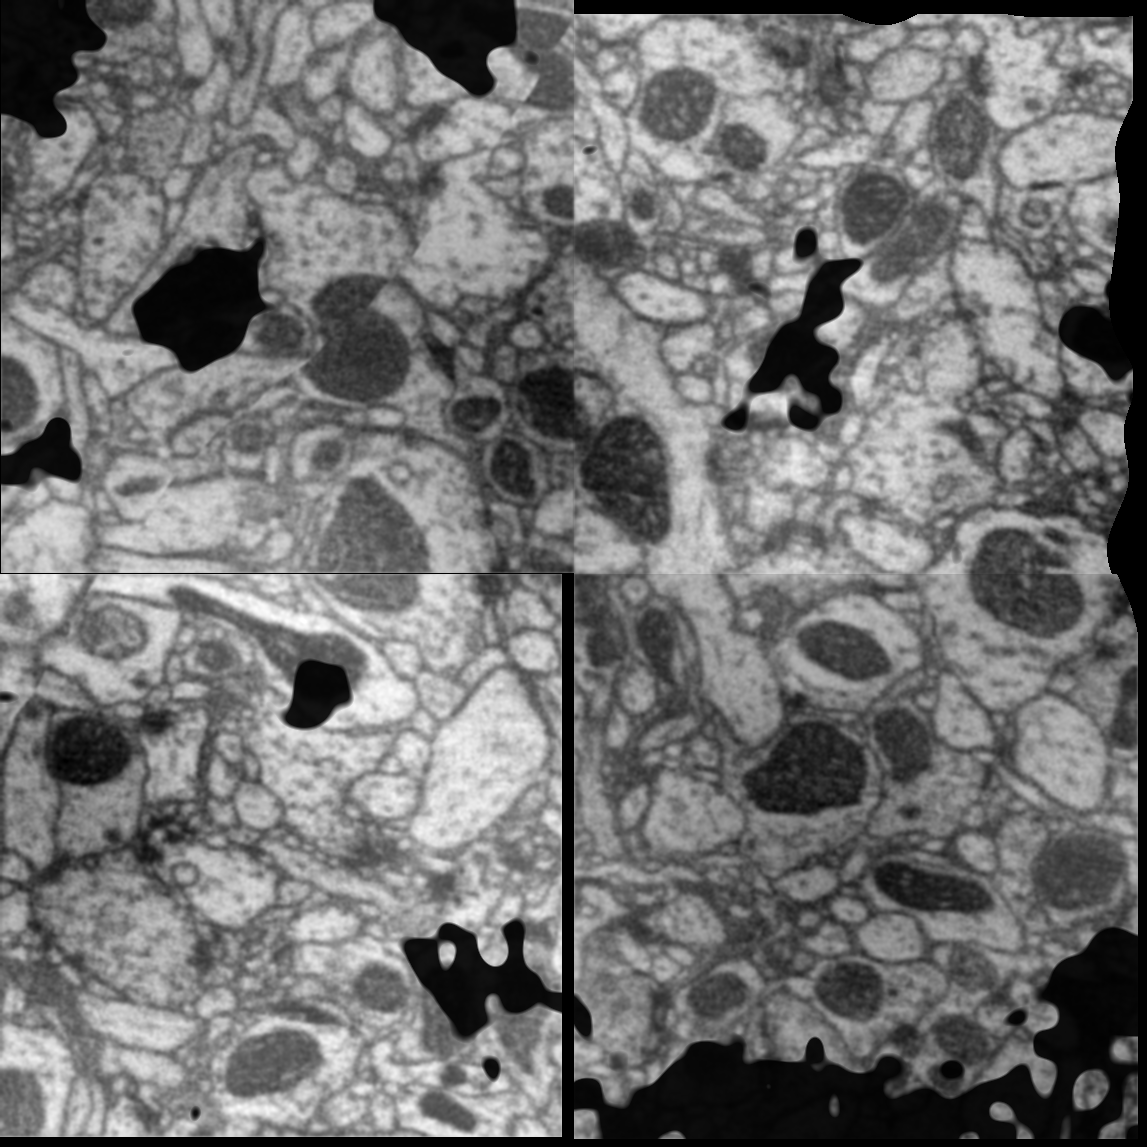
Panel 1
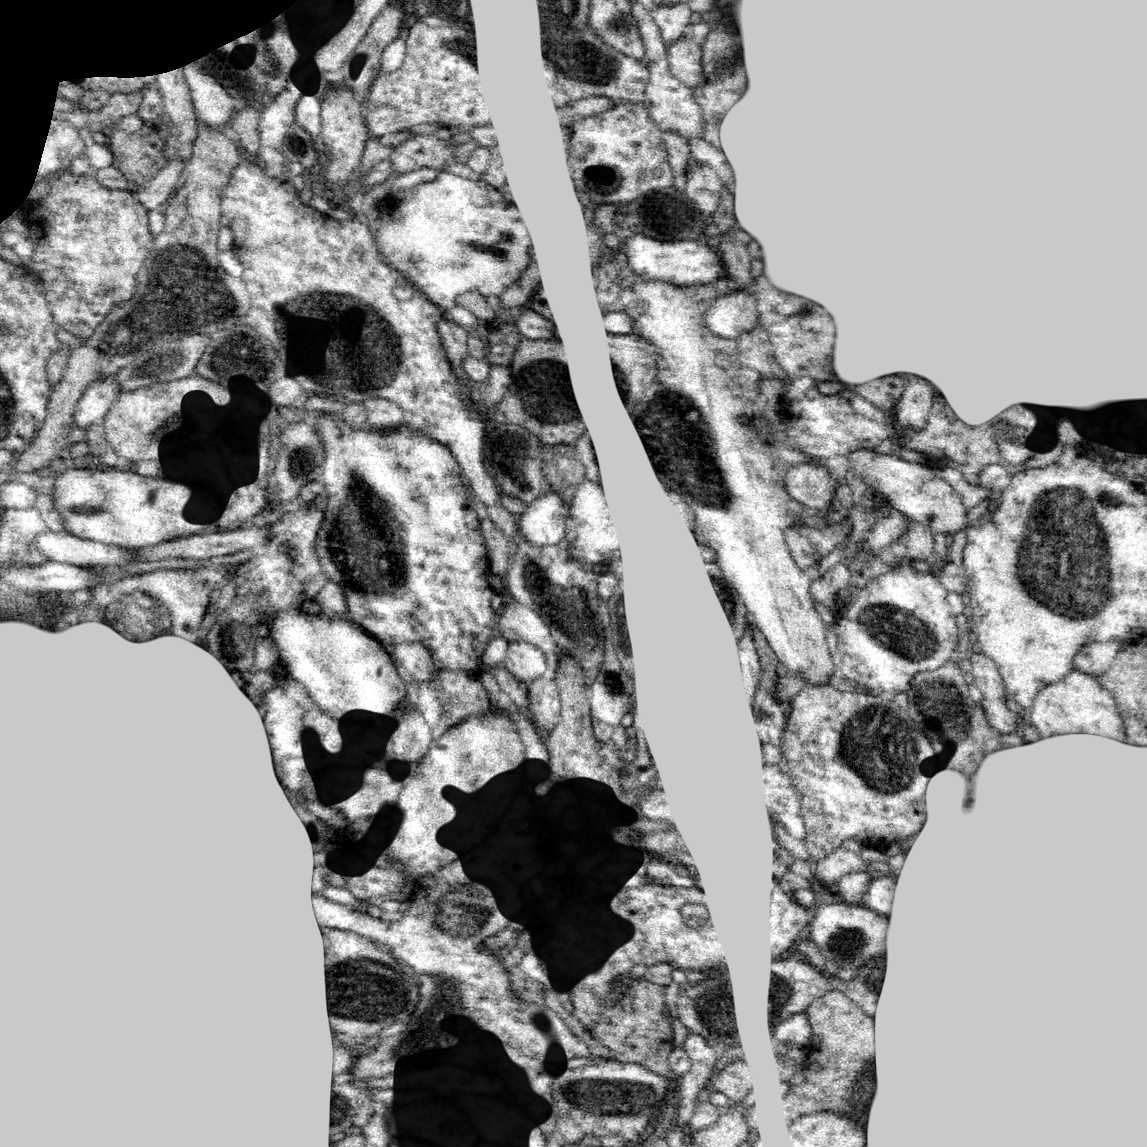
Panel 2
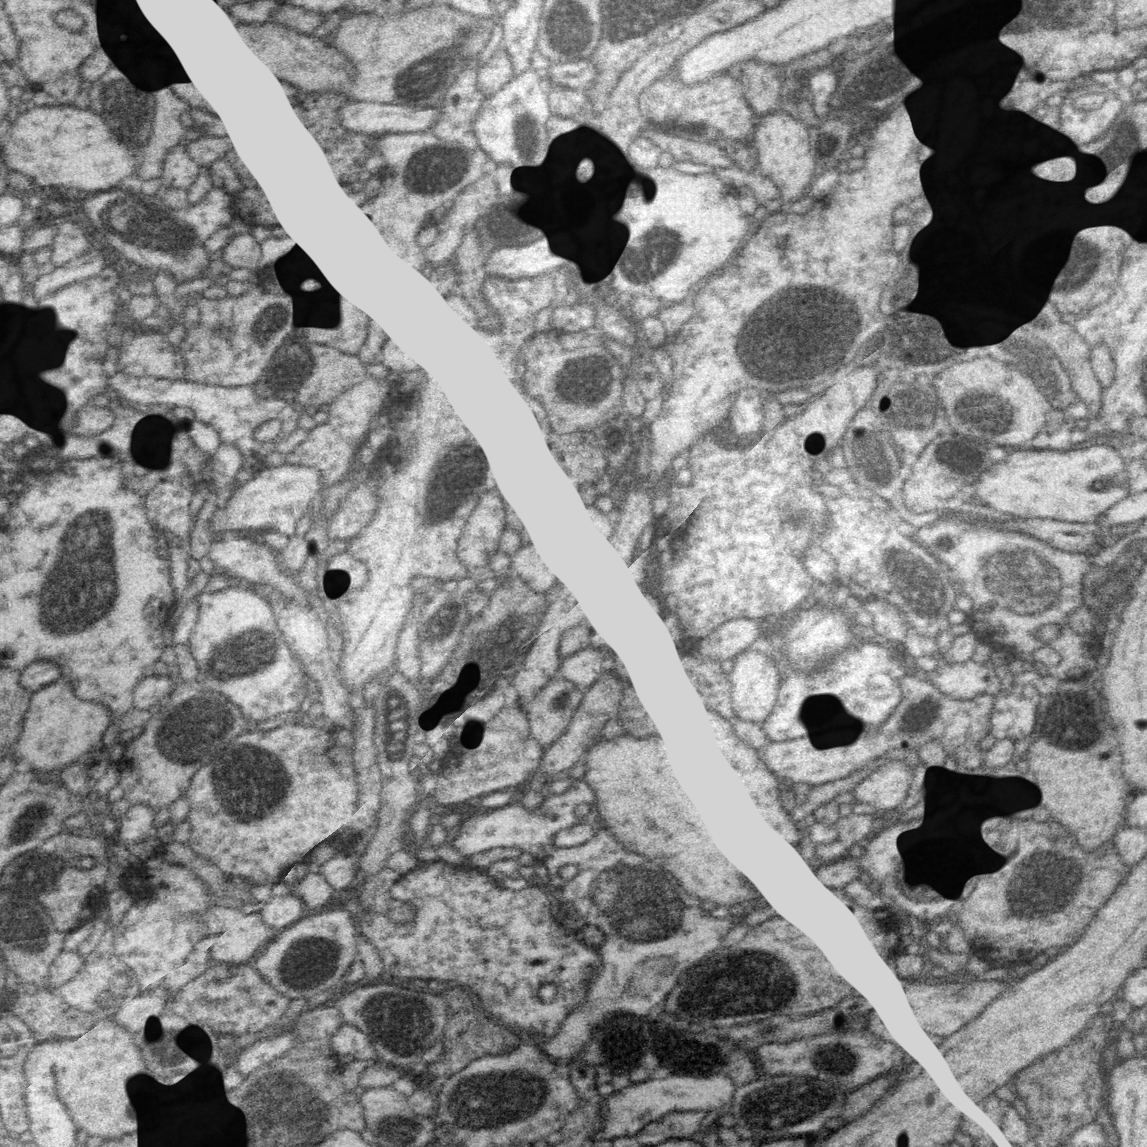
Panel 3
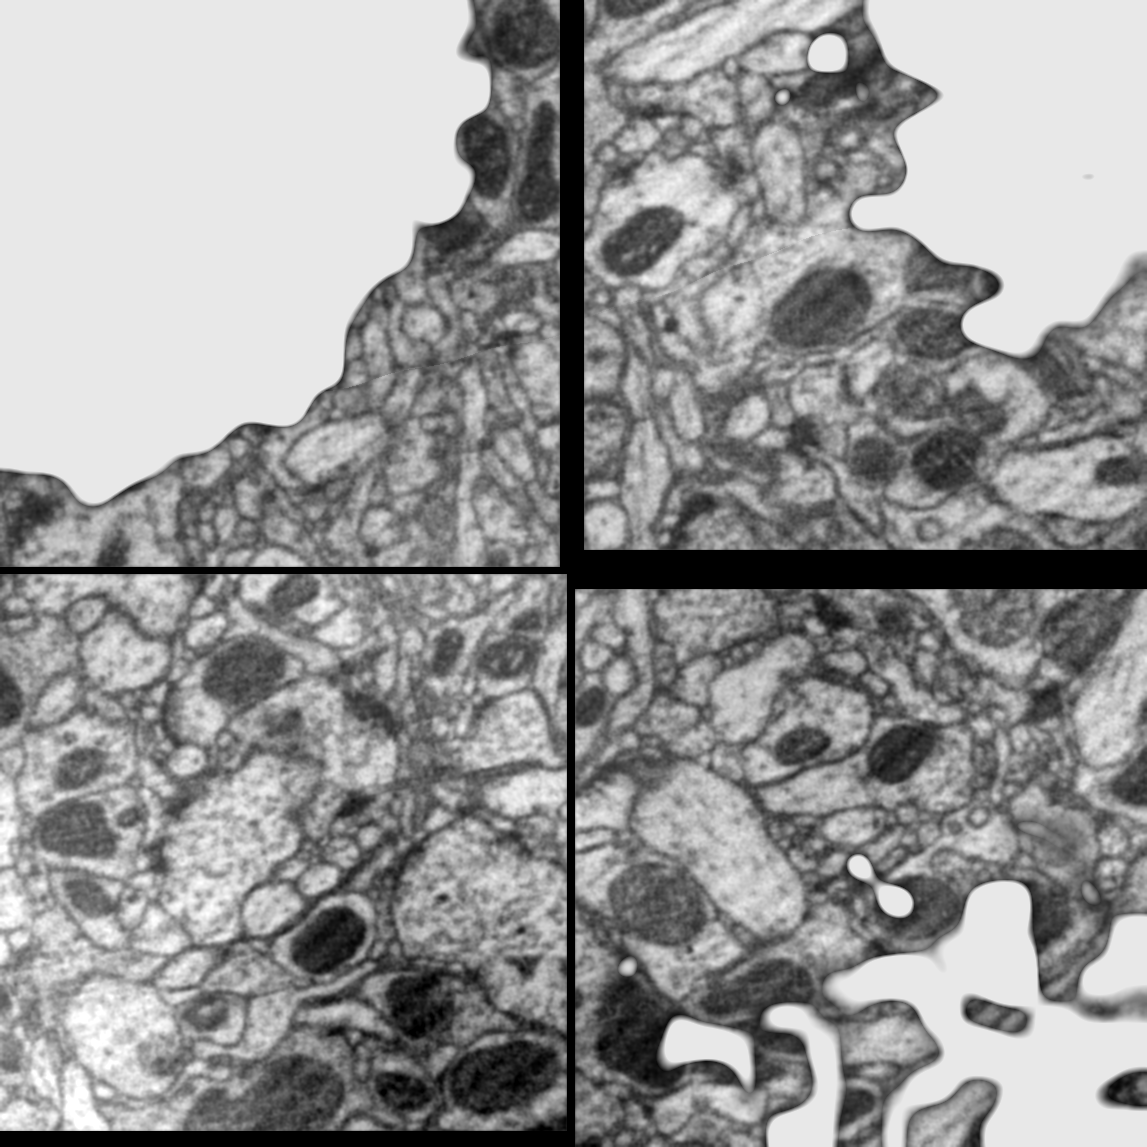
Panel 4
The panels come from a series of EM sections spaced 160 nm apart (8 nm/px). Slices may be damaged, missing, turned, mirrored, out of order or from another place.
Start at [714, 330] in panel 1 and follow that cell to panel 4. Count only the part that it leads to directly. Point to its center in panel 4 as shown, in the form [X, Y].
[421, 322]

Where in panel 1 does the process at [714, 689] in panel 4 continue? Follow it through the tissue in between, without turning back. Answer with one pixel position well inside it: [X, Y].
[411, 751]

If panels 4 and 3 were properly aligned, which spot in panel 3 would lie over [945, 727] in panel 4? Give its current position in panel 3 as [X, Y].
[973, 683]

